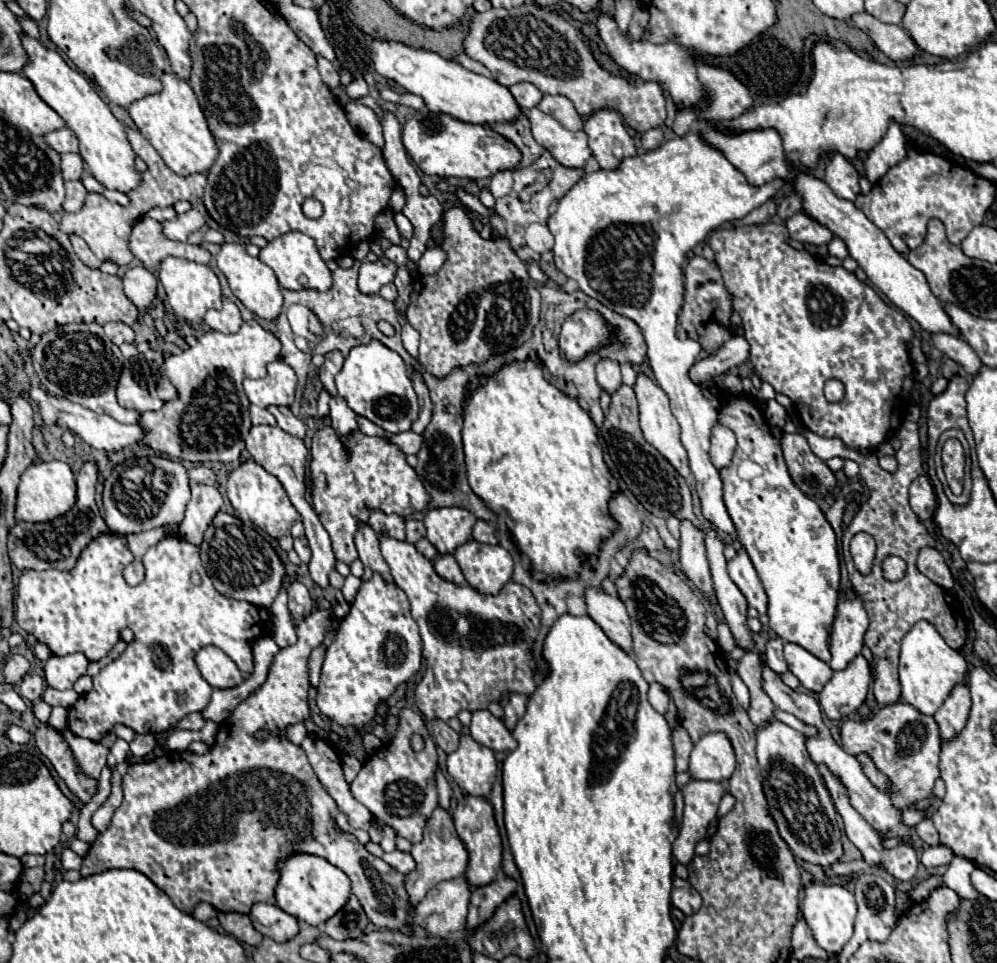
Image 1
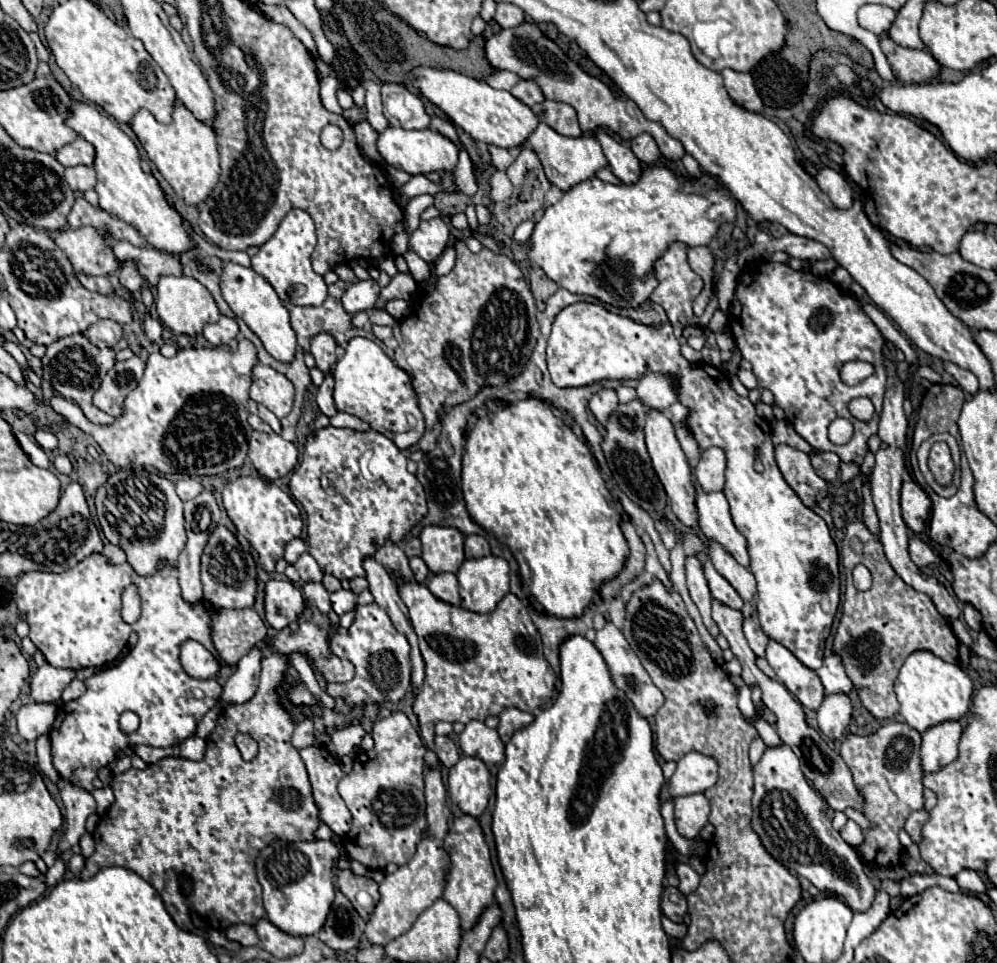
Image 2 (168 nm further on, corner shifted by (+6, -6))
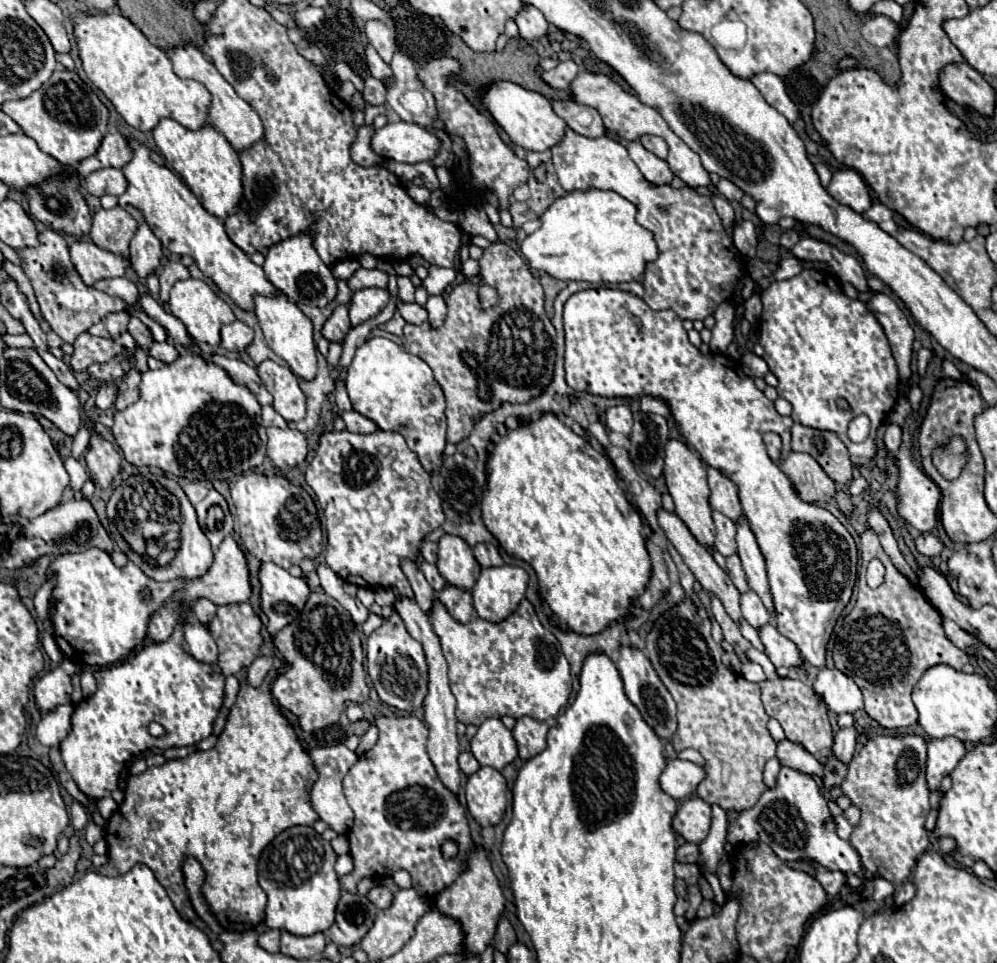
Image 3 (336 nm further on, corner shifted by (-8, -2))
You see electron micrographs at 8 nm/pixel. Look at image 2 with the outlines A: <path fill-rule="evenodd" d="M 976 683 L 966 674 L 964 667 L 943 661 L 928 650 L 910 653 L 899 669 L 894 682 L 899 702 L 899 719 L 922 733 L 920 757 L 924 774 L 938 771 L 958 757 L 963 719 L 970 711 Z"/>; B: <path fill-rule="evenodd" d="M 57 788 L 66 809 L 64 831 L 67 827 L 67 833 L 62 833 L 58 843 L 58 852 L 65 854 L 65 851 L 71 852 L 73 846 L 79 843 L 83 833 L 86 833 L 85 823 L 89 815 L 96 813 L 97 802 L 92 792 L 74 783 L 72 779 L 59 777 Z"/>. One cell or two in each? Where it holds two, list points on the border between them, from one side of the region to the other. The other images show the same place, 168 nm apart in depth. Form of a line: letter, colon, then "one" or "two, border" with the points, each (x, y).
A: two, border (962, 721), (959, 719), (943, 720), (932, 724), (922, 734)
B: one

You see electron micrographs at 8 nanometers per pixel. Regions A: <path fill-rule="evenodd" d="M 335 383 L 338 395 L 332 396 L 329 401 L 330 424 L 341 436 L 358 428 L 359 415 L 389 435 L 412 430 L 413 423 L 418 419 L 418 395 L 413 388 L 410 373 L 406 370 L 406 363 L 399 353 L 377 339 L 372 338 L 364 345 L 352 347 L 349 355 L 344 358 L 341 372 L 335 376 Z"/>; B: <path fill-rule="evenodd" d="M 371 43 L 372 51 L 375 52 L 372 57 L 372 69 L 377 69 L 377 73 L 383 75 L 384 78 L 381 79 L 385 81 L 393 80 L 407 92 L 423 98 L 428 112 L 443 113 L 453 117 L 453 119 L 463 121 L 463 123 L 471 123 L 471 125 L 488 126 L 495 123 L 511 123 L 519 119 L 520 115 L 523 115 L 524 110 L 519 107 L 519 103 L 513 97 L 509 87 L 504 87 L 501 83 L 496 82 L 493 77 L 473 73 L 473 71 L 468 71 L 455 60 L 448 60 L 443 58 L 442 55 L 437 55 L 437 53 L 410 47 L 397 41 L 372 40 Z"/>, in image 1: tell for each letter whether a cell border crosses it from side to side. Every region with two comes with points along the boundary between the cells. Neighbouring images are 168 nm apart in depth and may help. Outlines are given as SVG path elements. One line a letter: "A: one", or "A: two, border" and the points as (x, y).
A: two, border (338, 393), (346, 404), (357, 415)
B: one

